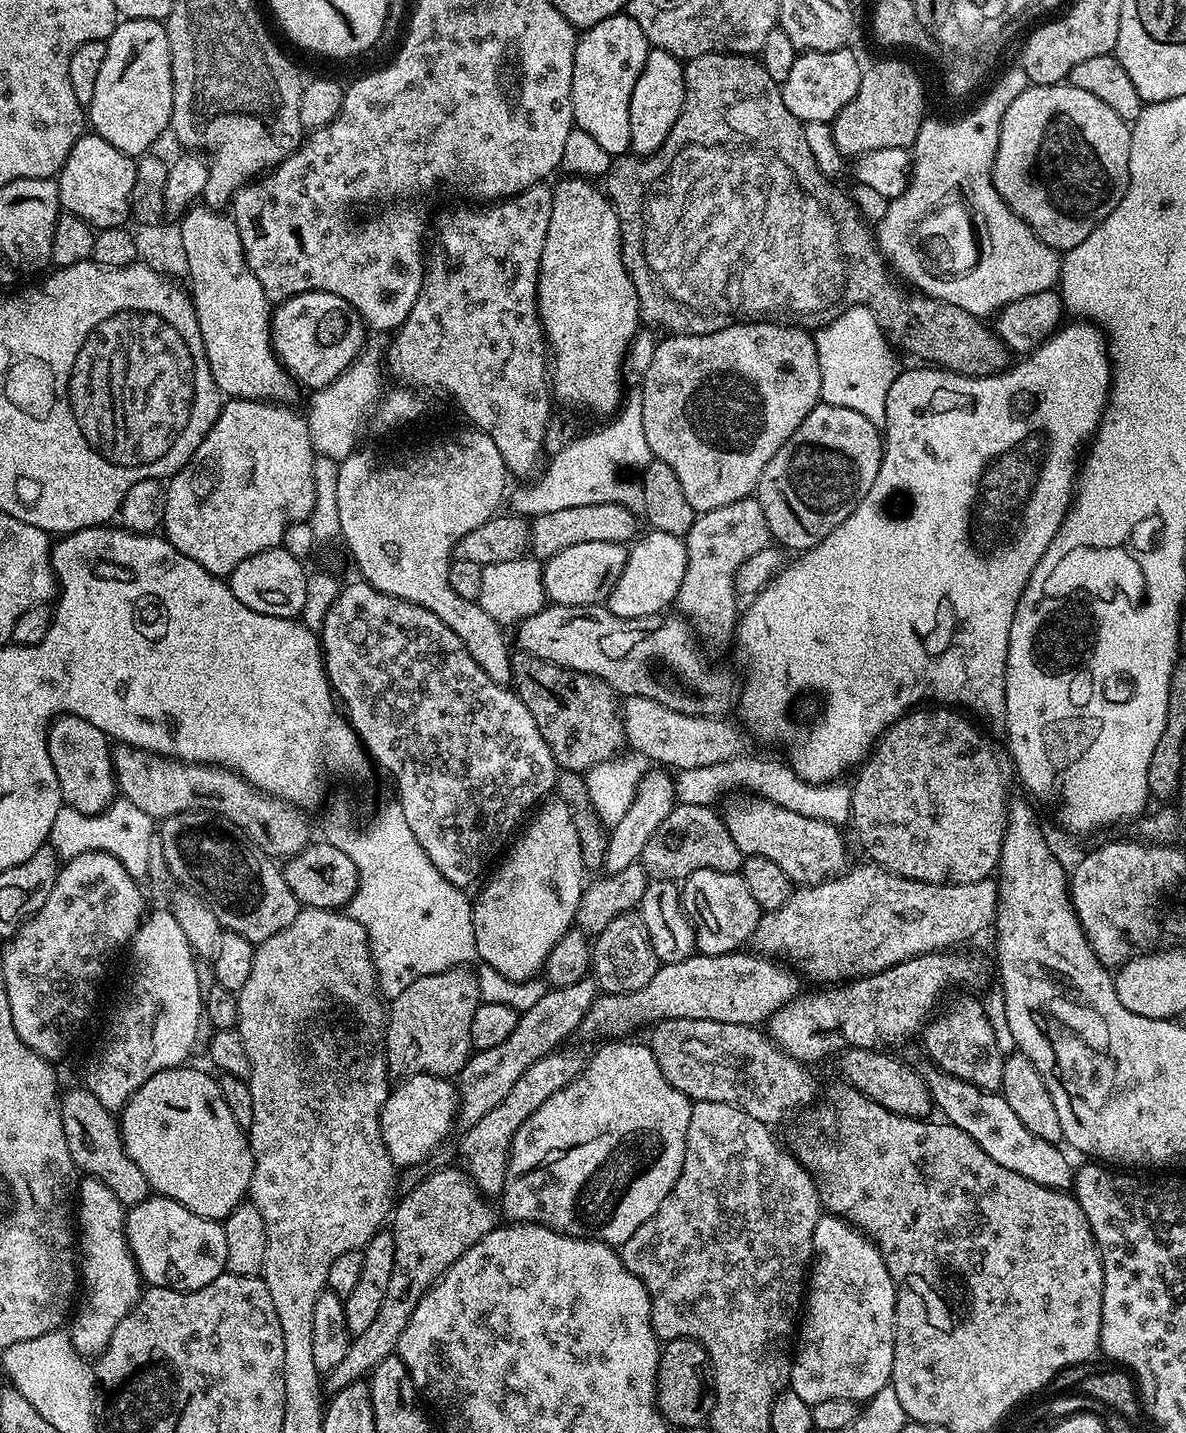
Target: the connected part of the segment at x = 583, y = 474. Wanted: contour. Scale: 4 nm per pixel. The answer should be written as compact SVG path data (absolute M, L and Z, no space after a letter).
M633 386L627 389L620 411L605 424L608 425L598 429L597 432L588 432L577 440L569 439L562 450L551 453L549 460L552 461L549 462L548 469L546 464L543 471L539 473L540 480L533 479L531 481L533 484L529 488L514 489L513 487L510 492L511 511L525 518L535 518L550 510L570 510L570 506L621 504L633 510L639 509L642 505L640 485L642 473L648 461L653 459L650 446L646 442L646 429L642 427L642 394L639 387Z

